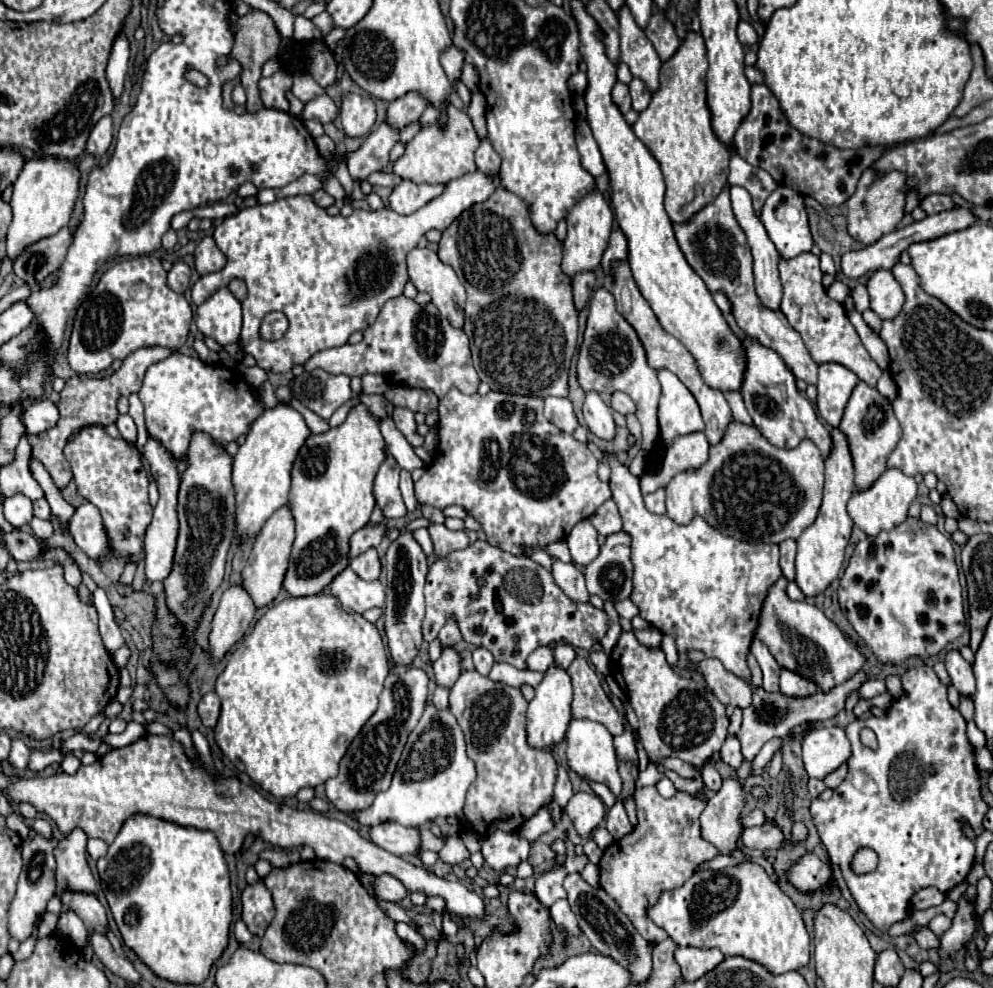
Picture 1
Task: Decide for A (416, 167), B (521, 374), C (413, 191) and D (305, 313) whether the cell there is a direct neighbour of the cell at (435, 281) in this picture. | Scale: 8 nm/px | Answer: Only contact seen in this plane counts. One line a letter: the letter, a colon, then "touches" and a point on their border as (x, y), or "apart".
A: apart
B: touches (459, 279)
C: apart
D: touches (406, 262)

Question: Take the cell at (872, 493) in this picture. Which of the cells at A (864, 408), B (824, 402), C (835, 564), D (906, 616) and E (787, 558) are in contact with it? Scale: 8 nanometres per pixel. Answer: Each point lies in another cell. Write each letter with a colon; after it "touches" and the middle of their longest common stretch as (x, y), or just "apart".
A: touches (872, 483)
B: apart
C: touches (847, 510)
D: touches (888, 530)
E: apart

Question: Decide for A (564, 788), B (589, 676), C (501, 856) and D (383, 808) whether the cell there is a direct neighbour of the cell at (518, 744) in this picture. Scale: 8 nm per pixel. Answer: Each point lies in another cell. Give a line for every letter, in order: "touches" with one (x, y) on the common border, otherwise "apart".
A: touches (555, 782)
B: apart
C: touches (503, 831)
D: touches (469, 759)

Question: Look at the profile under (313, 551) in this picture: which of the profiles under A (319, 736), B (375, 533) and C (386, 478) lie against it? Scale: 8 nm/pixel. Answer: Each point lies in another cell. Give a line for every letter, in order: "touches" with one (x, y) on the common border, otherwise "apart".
A: touches (307, 595)
B: touches (350, 539)
C: touches (373, 480)

